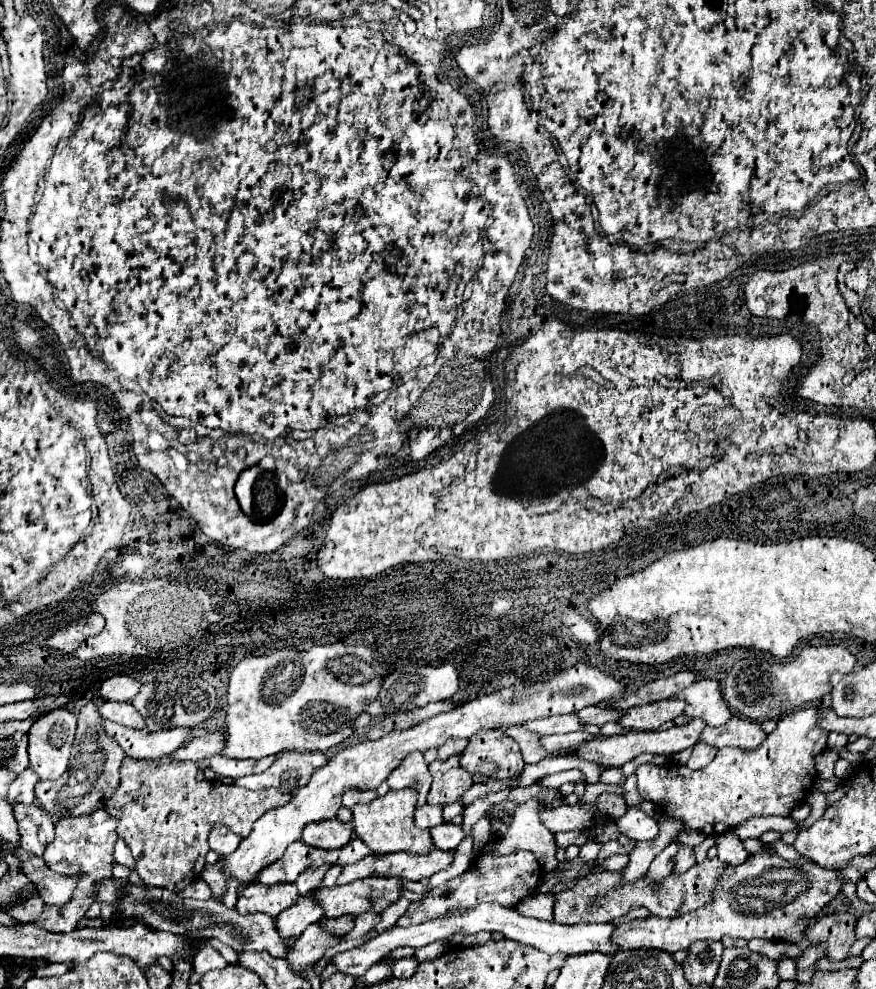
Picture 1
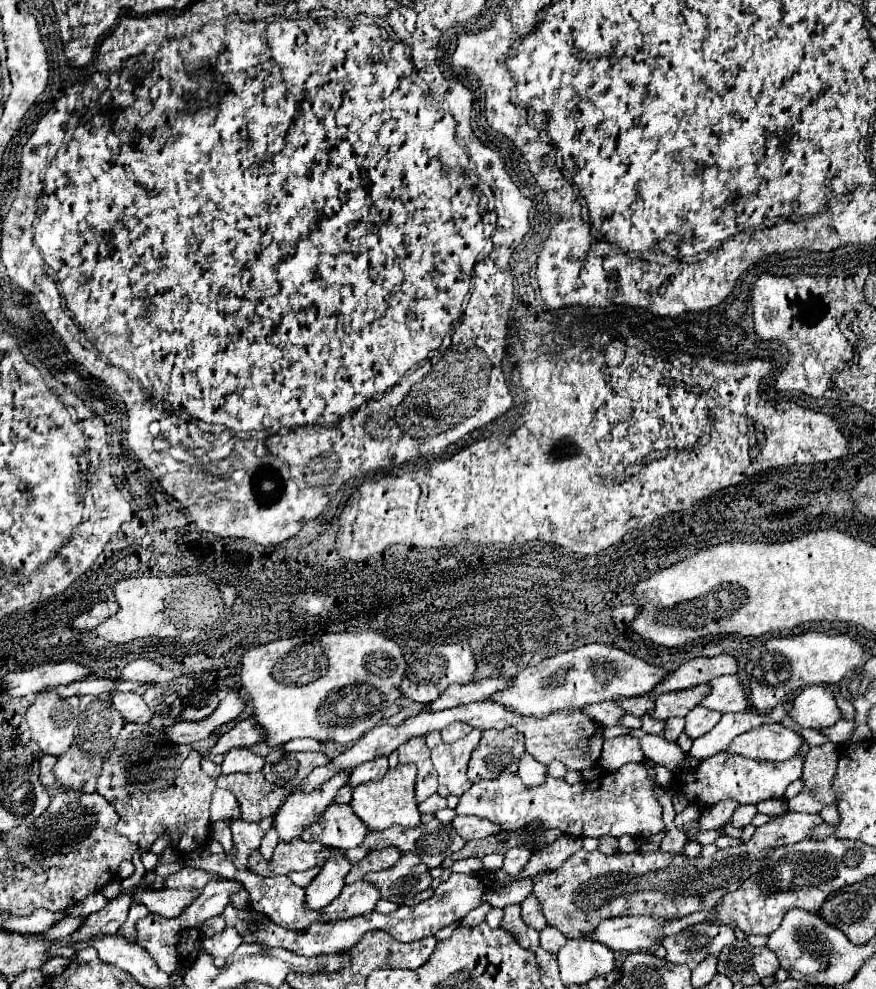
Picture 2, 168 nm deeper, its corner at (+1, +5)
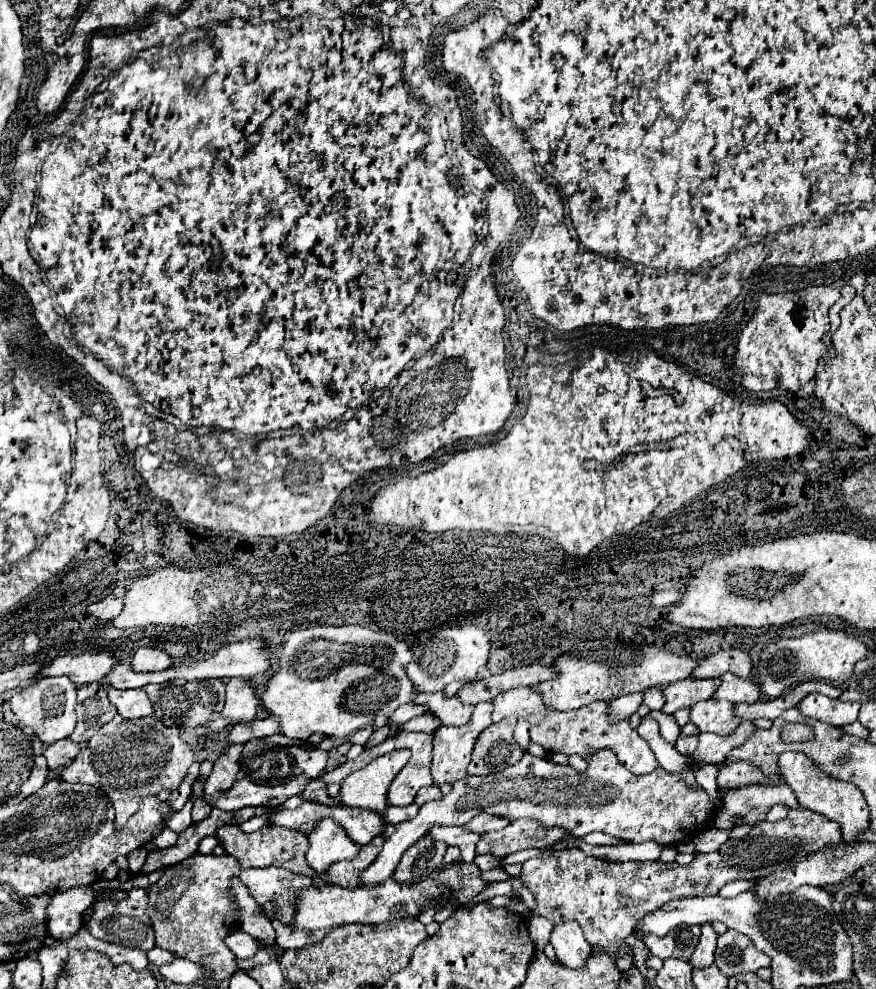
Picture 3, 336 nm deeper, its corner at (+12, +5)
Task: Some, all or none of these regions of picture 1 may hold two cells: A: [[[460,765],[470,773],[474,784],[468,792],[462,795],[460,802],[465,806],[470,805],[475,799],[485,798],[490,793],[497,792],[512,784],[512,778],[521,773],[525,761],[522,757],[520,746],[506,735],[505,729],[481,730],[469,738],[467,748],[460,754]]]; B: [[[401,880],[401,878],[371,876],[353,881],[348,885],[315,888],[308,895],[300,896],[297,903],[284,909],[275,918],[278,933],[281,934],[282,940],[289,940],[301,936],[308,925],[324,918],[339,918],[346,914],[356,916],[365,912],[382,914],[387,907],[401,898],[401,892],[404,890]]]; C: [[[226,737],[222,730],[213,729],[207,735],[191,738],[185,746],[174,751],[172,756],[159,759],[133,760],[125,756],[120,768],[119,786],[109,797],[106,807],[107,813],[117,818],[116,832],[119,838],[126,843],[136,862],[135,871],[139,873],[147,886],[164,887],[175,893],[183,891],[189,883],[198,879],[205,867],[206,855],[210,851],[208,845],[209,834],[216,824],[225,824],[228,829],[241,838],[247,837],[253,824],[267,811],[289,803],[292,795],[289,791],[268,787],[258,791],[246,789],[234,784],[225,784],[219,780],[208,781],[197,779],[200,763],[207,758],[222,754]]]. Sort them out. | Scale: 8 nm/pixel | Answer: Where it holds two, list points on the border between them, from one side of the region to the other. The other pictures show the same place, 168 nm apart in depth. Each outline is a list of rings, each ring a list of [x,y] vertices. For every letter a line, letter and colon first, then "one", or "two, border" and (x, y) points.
A: two, border (511, 779), (489, 779), (474, 782)
B: two, border (318, 888), (314, 898), (321, 906), (326, 917)
C: two, border (171, 756), (180, 760), (189, 760), (198, 765)

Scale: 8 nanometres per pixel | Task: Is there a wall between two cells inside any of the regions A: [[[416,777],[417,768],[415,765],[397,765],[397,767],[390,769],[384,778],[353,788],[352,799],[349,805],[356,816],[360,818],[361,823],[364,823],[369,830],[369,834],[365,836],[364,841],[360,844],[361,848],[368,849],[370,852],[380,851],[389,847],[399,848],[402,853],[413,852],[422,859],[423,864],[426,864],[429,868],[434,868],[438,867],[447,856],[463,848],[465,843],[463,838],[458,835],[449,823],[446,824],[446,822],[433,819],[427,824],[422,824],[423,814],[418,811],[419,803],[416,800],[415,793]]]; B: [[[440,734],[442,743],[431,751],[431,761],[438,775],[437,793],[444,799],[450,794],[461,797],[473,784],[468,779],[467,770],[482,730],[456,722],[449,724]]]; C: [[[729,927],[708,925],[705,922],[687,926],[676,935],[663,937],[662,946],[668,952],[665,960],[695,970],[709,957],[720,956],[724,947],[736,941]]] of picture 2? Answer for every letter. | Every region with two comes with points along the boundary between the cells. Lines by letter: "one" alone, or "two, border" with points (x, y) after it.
A: two, border (421, 824), (414, 827), (402, 827), (394, 824), (385, 829), (369, 831)
B: two, border (473, 729), (459, 739), (442, 743)
C: one

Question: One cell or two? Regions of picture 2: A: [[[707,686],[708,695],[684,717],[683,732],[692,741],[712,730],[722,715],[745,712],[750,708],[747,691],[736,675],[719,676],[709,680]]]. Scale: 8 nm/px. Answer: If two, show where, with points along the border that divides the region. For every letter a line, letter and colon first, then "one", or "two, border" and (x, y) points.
A: two, border (698, 705), (717, 710), (723, 714)

